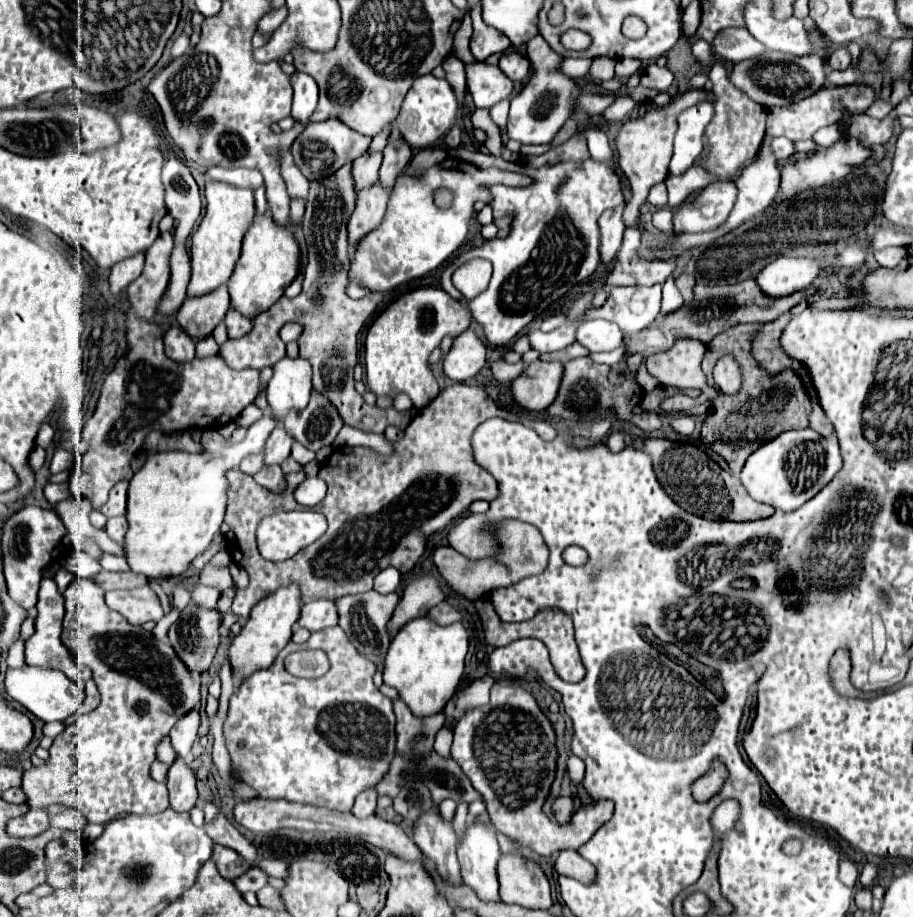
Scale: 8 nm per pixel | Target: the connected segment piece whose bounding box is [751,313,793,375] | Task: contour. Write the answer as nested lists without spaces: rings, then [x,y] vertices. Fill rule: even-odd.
[[[785,313],[779,319],[761,325],[755,331],[755,337],[751,339],[751,355],[753,355],[753,359],[759,363],[761,369],[765,369],[771,375],[777,375],[781,371],[789,369],[789,365],[793,361],[783,353],[783,349],[779,345],[781,331],[783,331],[783,327],[787,323],[789,323],[789,315]]]

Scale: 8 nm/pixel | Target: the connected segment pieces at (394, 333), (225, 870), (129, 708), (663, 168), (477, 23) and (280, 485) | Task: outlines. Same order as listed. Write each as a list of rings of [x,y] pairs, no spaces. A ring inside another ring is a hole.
[[[471,259],[453,273],[453,285],[465,293],[463,299],[451,299],[439,287],[421,287],[411,293],[401,295],[391,303],[369,327],[365,341],[365,373],[367,387],[377,395],[391,395],[405,391],[417,409],[425,407],[439,393],[439,385],[427,365],[427,357],[439,347],[445,335],[459,335],[457,329],[467,329],[471,323],[467,301],[485,291],[491,279],[491,263],[485,259]],[[474,272],[474,287],[471,274]],[[470,289],[470,292],[469,292]]]
[[[221,845],[213,847],[211,859],[215,861],[221,877],[225,877],[229,881],[243,875],[251,867],[249,863],[245,863],[245,859],[241,859],[241,855],[237,855],[237,851],[233,851],[229,847],[221,847]]]
[[[73,579],[73,583],[63,593],[65,603],[73,603],[73,611],[67,611],[63,619],[61,641],[75,655],[79,663],[93,671],[93,681],[101,691],[101,705],[77,717],[73,725],[67,725],[49,747],[49,759],[41,767],[31,767],[23,771],[23,791],[31,807],[23,817],[15,817],[7,823],[7,833],[13,837],[33,837],[41,835],[47,825],[47,813],[43,811],[51,803],[61,803],[81,811],[89,823],[105,825],[111,819],[123,813],[159,813],[169,807],[165,783],[157,783],[149,775],[149,767],[155,759],[155,747],[161,737],[169,735],[171,727],[181,719],[189,709],[197,707],[201,701],[199,687],[201,681],[197,675],[187,671],[181,659],[175,655],[173,647],[157,641],[151,633],[127,623],[117,611],[111,611],[105,605],[103,591],[97,587],[95,579]]]
[[[689,91],[685,95],[679,95],[673,99],[671,105],[667,107],[653,107],[649,109],[643,117],[639,119],[629,119],[623,123],[621,131],[617,133],[617,139],[615,139],[615,145],[617,145],[617,163],[621,167],[621,171],[629,177],[631,181],[631,187],[633,187],[633,195],[631,195],[631,201],[625,205],[625,211],[623,211],[623,223],[625,227],[637,227],[639,221],[639,205],[647,199],[647,193],[651,189],[651,185],[659,183],[659,181],[665,181],[667,177],[667,165],[673,157],[673,135],[677,131],[677,113],[681,113],[683,109],[699,103],[707,99],[705,93],[701,91]]]
[[[477,5],[471,11],[473,19],[473,37],[471,37],[471,53],[477,61],[485,61],[493,53],[507,51],[511,47],[511,41],[499,33],[497,29],[485,25],[482,19],[482,5]]]
[[[277,465],[277,467],[261,467],[261,469],[253,475],[253,479],[255,479],[257,483],[261,483],[263,487],[275,491],[275,493],[279,493],[279,491],[285,489],[283,471],[281,471],[279,465]]]

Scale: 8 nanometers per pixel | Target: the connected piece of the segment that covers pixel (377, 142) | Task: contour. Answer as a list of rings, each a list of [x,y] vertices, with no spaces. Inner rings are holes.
[[[387,125],[384,129],[383,133],[380,133],[373,137],[373,141],[368,149],[368,152],[383,152],[387,144],[387,137],[389,135],[389,131],[391,130],[391,125]]]

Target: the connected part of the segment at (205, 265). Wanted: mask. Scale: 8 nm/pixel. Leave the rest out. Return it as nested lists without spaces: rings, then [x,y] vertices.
[[[207,181],[205,185],[207,211],[199,225],[199,229],[191,237],[191,281],[187,287],[187,297],[201,297],[209,291],[215,291],[223,283],[229,281],[235,261],[241,253],[241,241],[249,223],[255,217],[255,199],[253,191],[233,187],[219,181]]]

